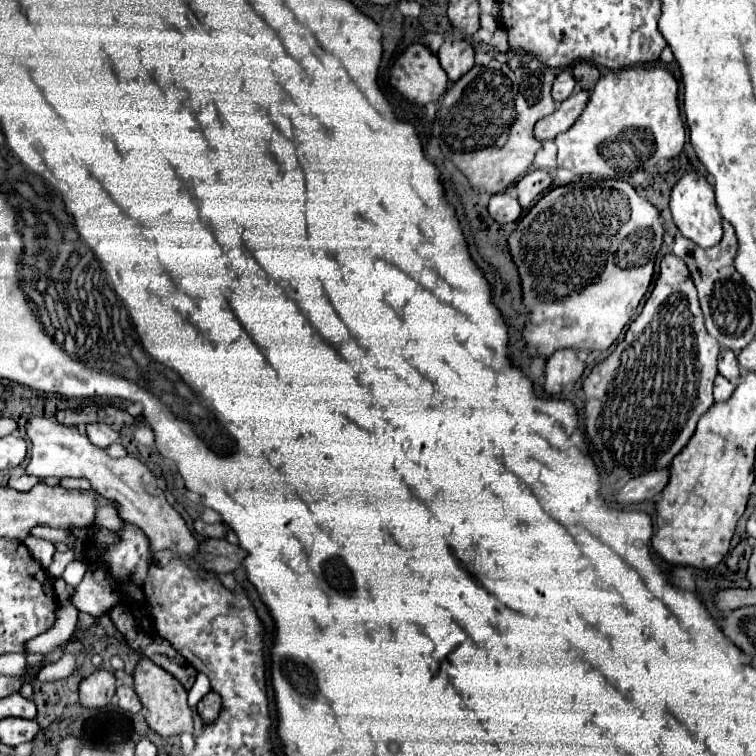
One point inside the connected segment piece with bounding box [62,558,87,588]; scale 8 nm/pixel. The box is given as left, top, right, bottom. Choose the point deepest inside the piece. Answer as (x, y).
(74, 572)

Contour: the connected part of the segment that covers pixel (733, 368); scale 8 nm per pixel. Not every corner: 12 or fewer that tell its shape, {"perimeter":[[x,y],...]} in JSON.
{"perimeter":[[726,351],[718,359],[718,373],[726,379],[738,379],[740,367],[736,355]]}

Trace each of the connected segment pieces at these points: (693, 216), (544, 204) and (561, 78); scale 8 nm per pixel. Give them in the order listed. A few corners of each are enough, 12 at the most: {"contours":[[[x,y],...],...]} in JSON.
{"contours":[[[684,175],[670,209],[698,247],[722,239],[722,217],[704,175]],[[626,181],[548,191],[508,237],[538,357],[606,351],[662,247]],[[568,69],[558,73],[552,85],[556,103],[570,97],[576,89]]]}

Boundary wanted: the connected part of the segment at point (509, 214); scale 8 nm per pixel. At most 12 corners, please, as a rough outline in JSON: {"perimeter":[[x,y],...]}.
{"perimeter":[[496,193],[488,213],[498,223],[512,223],[522,207],[510,193]]}

